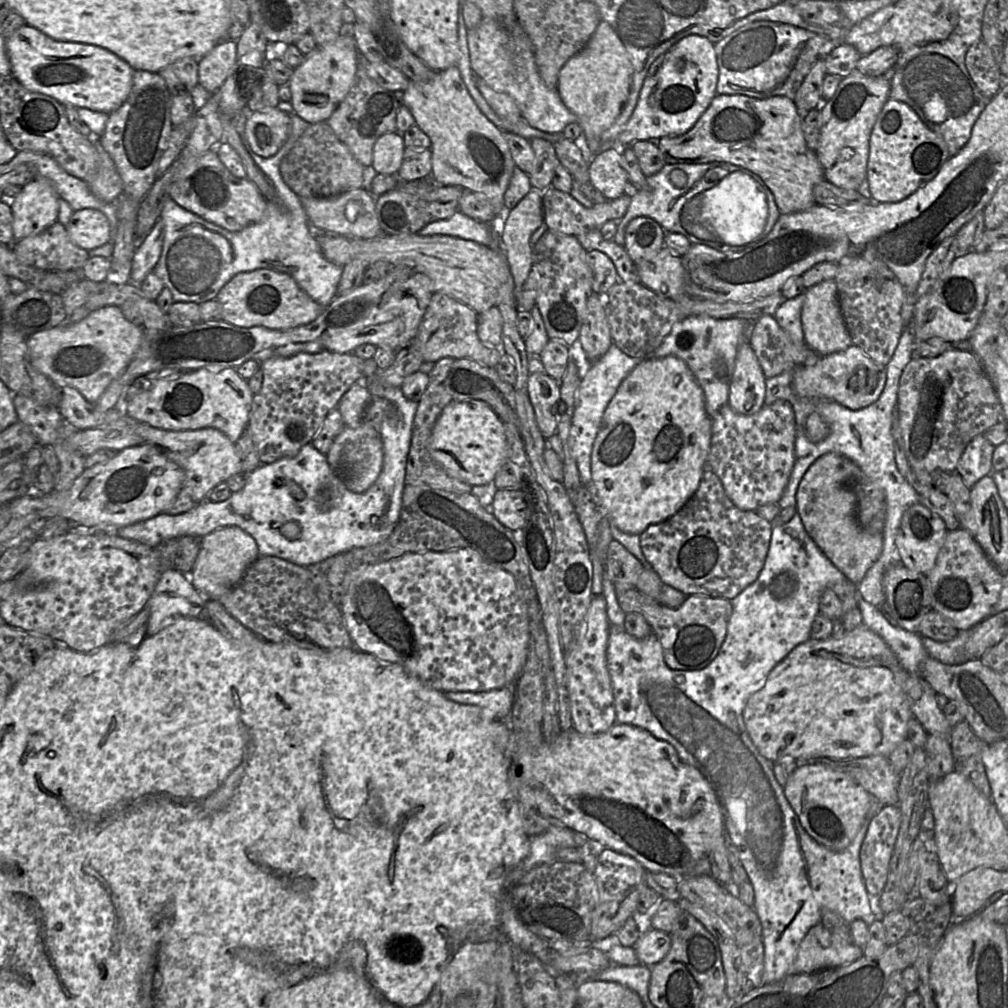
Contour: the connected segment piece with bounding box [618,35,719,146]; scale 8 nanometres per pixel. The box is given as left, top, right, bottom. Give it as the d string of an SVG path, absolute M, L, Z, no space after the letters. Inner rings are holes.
M699 35L675 43L650 66L636 108L618 141L630 146L638 140L680 136L689 131L717 95L719 68L714 44Z

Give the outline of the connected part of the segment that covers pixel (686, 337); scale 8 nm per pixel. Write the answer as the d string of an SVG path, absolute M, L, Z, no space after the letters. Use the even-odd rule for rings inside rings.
M708 315L690 316L674 324L661 345L650 355L676 356L689 367L703 390L705 409L710 417L728 403L729 384L740 345L748 338L753 322L741 318L716 319Z

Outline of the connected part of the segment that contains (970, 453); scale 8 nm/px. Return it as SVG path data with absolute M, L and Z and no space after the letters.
M984 434L975 436L967 444L955 468L966 487L972 488L981 478L992 474L994 448Z

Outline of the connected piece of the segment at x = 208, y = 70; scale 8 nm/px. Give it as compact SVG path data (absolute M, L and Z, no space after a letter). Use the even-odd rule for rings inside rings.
M237 41L219 42L198 62L198 83L210 94L215 93L234 72Z

